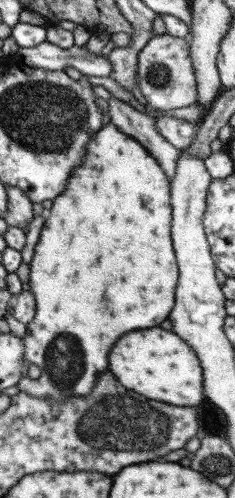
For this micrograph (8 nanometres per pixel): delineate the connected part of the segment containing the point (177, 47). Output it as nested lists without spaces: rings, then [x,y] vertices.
[[[164,34],[153,35],[152,39],[140,50],[137,59],[137,78],[140,82],[137,87],[137,94],[149,107],[172,113],[175,109],[182,110],[182,107],[197,103],[196,74],[194,74],[194,66],[192,66],[189,49],[188,38],[176,38],[172,37],[172,35]]]

